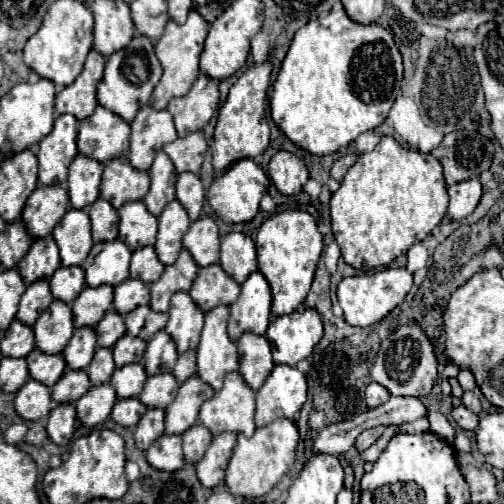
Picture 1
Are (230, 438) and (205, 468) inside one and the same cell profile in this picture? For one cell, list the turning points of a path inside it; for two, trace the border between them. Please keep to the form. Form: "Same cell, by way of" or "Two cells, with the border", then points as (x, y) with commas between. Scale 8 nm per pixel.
Same cell, by way of (211, 455)

